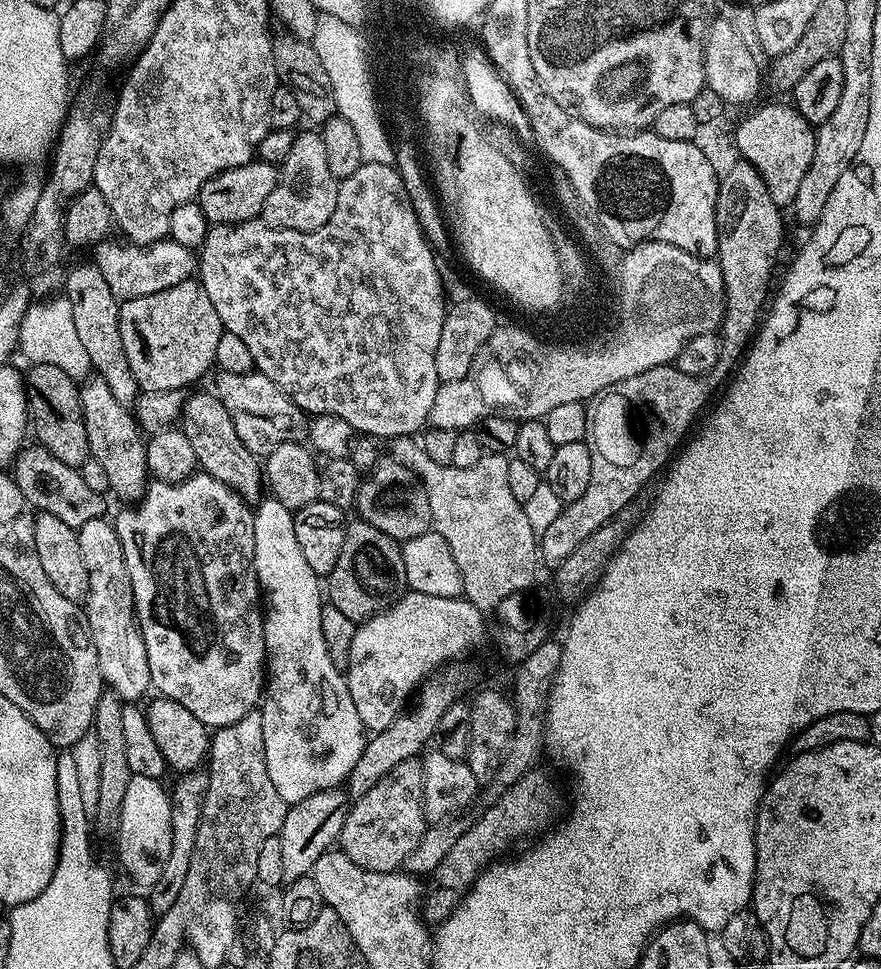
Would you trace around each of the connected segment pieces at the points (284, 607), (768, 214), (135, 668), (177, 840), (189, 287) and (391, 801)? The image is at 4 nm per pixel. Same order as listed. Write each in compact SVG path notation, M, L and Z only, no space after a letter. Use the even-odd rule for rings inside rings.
M271 498L261 499L254 508L254 570L256 581L260 584L262 593L262 608L264 613L264 654L266 657L266 687L262 693L262 703L258 711L262 718L262 742L266 750L266 770L270 770L270 782L274 782L274 790L282 794L285 804L291 806L302 802L302 798L310 798L310 794L318 794L327 788L343 785L348 779L350 770L354 770L354 762L362 754L366 743L366 729L358 710L354 706L354 698L350 698L350 690L345 673L330 662L330 654L326 650L326 638L322 635L322 610L326 603L325 593L322 591L322 580L310 570L302 549L298 547L298 538L294 535L296 521L293 509L282 506L282 502Z
M736 162L736 165L729 170L728 173L719 177L720 193L716 199L716 254L715 259L720 265L722 270L722 282L724 283L724 320L720 323L718 329L718 335L720 338L720 357L718 362L712 367L711 378L709 383L706 380L695 380L694 374L682 374L682 370L678 370L672 364L663 364L658 366L654 370L646 370L642 374L634 374L634 378L626 378L622 382L618 382L614 386L605 388L599 396L595 397L591 401L590 411L588 413L588 435L586 437L586 443L590 454L592 455L592 461L590 462L590 482L586 485L586 494L582 494L582 498L578 498L574 502L564 504L561 513L554 519L549 527L544 532L539 533L538 536L538 556L541 561L544 560L551 566L559 566L564 563L566 558L570 558L570 554L574 554L574 550L578 550L578 546L582 546L582 542L586 542L586 538L590 538L590 534L594 534L602 527L603 524L608 524L610 521L617 519L621 515L620 512L640 491L644 488L644 483L659 470L663 469L665 465L669 463L676 456L674 452L674 446L676 440L679 440L680 432L684 432L684 428L691 430L693 421L691 419L692 413L696 412L696 409L700 407L700 404L704 402L704 397L708 394L708 388L715 384L715 382L725 382L729 379L730 373L741 363L742 357L745 355L746 349L749 347L750 341L753 339L754 333L757 331L758 325L762 320L762 313L765 311L766 305L770 300L770 290L768 294L768 287L772 284L772 271L776 268L776 259L780 256L780 247L784 244L784 220L782 217L782 209L776 205L774 198L770 198L770 194L766 190L766 182L762 182L762 178L758 174L758 170L754 170L754 166L743 162Z
M111 519L86 522L78 530L78 546L82 546L82 562L90 574L90 590L86 601L86 627L98 654L100 676L105 685L124 702L140 702L150 692L152 679L146 662L146 642L142 642L136 624L136 607L130 574L126 574L126 558L122 558L122 542Z
M204 770L185 772L177 775L176 786L170 790L172 801L172 849L170 858L162 870L162 878L150 885L146 892L146 899L153 913L168 912L178 902L178 894L182 894L182 885L186 882L186 870L190 870L190 858L194 854L196 835L200 819L204 813L204 799L208 793L208 773Z
M196 278L178 282L178 286L170 286L170 290L158 290L158 294L130 298L120 305L122 350L126 350L126 362L130 362L137 389L146 392L187 389L188 384L202 379L214 368L218 340L224 332L222 322L218 318L218 310L214 310L214 302L210 302L206 290Z
M408 760L384 775L369 794L364 794L349 807L338 846L364 870L374 870L375 873L397 871L417 848L427 827L423 765L419 761Z

